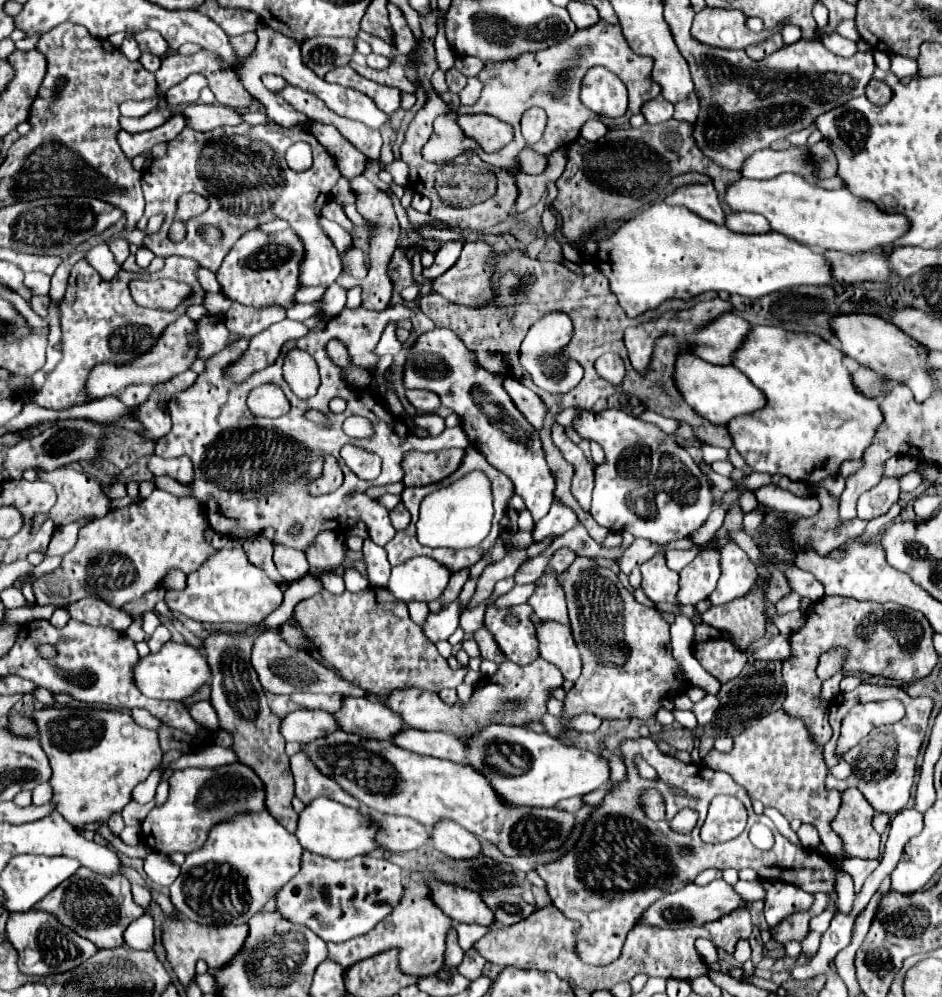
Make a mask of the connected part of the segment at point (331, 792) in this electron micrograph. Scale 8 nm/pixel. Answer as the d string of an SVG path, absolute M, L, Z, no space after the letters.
M303 752L291 756L291 772L295 778L295 796L303 804L309 804L309 800L313 800L313 798L325 796L343 806L349 806L355 810L359 808L359 802L353 796L349 796L347 792L343 792L335 780L321 776L321 772L317 772L317 768L313 768L313 764L309 764L309 758Z

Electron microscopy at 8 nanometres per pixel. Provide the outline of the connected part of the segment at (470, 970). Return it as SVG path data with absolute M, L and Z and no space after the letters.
M467 950L463 962L457 966L455 972L451 972L450 977L453 977L455 974L463 974L463 976L467 976L469 980L475 980L475 978L481 976L481 970L483 970L485 964L487 964L487 962L485 962L475 950Z

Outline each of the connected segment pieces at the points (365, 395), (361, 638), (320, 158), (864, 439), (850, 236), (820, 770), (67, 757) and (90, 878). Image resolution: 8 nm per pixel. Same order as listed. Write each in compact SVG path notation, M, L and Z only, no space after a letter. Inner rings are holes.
M233 302L233 306L223 316L223 324L229 328L229 332L237 334L239 340L227 344L221 352L207 358L205 372L197 376L193 386L189 386L185 392L175 394L167 402L167 408L171 414L172 429L163 440L159 440L155 444L155 454L161 458L175 458L175 456L189 456L191 458L193 468L195 468L195 482L191 484L191 488L195 492L195 498L205 506L207 518L209 518L209 524L213 530L217 530L219 534L225 534L225 530L219 530L219 518L233 520L235 528L243 528L243 530L249 530L255 534L259 534L265 528L275 528L277 534L273 540L283 546L297 548L297 550L305 550L315 540L315 536L319 532L323 532L325 528L343 532L357 520L363 520L367 524L369 538L379 546L385 546L395 536L395 528L391 526L389 512L383 506L379 506L375 500L365 496L365 490L371 486L385 486L385 484L401 482L403 474L401 474L399 462L401 462L401 456L405 454L405 450L432 452L443 450L443 448L467 448L470 445L469 438L461 426L445 428L439 436L417 438L415 434L409 432L409 428L403 422L389 416L389 412L385 410L385 404L379 396L371 396L369 392L351 390L347 386L341 370L337 366L333 366L329 356L325 354L325 346L329 340L339 338L347 344L349 354L353 356L355 364L359 364L367 370L373 370L377 364L377 358L371 354L371 350L377 346L385 326L393 320L403 318L401 312L407 312L409 320L415 316L415 312L403 304L389 304L381 312L367 310L363 306L353 308L353 310L345 308L341 314L337 314L335 318L329 320L325 330L321 330L321 332L311 330L301 340L285 342L285 346L281 348L281 356L275 360L273 366L253 374L249 380L245 380L241 384L231 384L229 380L223 378L223 368L241 358L241 354L245 352L245 348L249 344L249 338L253 338L255 334L263 332L271 324L285 318L285 310L277 308L277 306L257 312L255 308L241 306L241 304ZM289 348L307 350L317 362L319 374L321 374L321 386L313 398L307 398L307 400L297 398L289 390L289 386L281 374L283 356ZM265 382L273 382L283 388L283 392L287 394L287 400L291 402L291 410L289 410L289 414L285 414L281 418L273 418L273 420L261 418L261 424L259 424L259 418L249 412L245 398L251 388L265 384ZM335 396L341 396L347 400L349 408L343 414L333 414L329 410L329 400ZM309 408L317 408L323 414L331 416L333 426L321 428L321 426L315 426L309 420L305 420L303 414ZM347 416L367 418L373 426L373 436L363 438L363 440L349 438L341 428L343 420ZM343 444L355 444L355 446L361 446L361 448L371 450L381 456L383 468L381 468L381 474L377 476L377 480L359 480L341 462L341 470L345 474L345 480L337 488L337 492L331 492L331 494L319 496L319 498L307 496L307 492L303 488L305 480L317 478L321 474L323 454L331 454L331 456L339 458L339 450ZM293 526L301 528L301 532L297 536L289 534L289 530Z
M367 588L363 592L331 594L317 592L297 602L293 618L309 636L321 660L337 670L345 680L363 690L385 696L393 688L417 686L431 692L457 688L467 670L451 670L437 648L425 640L419 626L409 618L407 604L397 600L389 588Z
M269 122L267 126L249 126L249 124L245 126L243 124L243 126L237 126L237 128L221 128L221 130L213 130L213 132L197 132L197 130L185 128L177 136L177 140L167 144L165 156L159 158L159 160L153 160L149 164L149 168L143 170L141 188L143 188L143 196L145 196L145 214L137 222L137 228L145 230L149 216L153 216L157 212L167 214L167 224L157 234L153 234L153 238L145 238L143 240L143 248L149 248L155 256L165 256L165 258L167 256L185 256L185 258L191 258L191 260L199 262L201 266L217 272L217 268L221 266L221 260L229 252L231 244L243 232L247 232L251 228L257 228L259 224L269 222L273 218L283 218L283 220L287 220L291 224L291 228L297 232L297 236L301 236L301 242L305 244L305 264L301 266L301 286L317 286L317 284L331 286L337 280L337 276L341 274L341 260L339 260L339 254L337 254L337 248L333 246L333 242L321 232L319 220L321 220L321 206L329 200L329 190L339 180L339 176L341 174L337 172L337 166L333 164L333 158L329 154L325 154L325 148L317 142L317 138L305 126L283 128L283 126L277 126L275 122ZM213 138L245 138L245 154L239 152L239 150L219 148L219 146L215 146ZM297 140L309 142L311 148L313 148L313 158L317 158L317 162L309 170L305 170L305 172L293 172L285 164L285 150L291 144L295 144ZM185 190L191 190L191 192L197 192L197 194L203 194L203 196L209 198L211 206L205 212L201 224L203 226L215 226L223 234L223 242L221 244L211 246L211 244L203 242L203 234L201 232L187 234L183 242L171 242L169 240L167 232L169 232L169 228L173 224L175 204L177 204L179 196Z
M753 326L733 354L731 364L753 380L767 400L761 410L737 416L727 424L733 446L753 472L783 474L791 480L805 482L819 482L827 476L835 476L843 460L859 460L863 456L863 450L875 436L879 420L883 420L879 400L869 400L853 388L851 376L843 366L843 354L815 334L795 334L779 326Z
M779 174L771 180L749 180L739 178L735 182L727 184L725 190L725 202L733 212L755 212L769 220L771 230L779 232L791 240L797 240L805 246L817 246L821 250L841 250L841 252L867 252L867 250L879 250L885 244L891 244L895 238L903 236L909 228L907 220L899 214L885 214L875 204L863 202L861 198L851 196L847 190L823 190L811 182L807 182L803 176L797 174Z
M785 710L771 712L737 734L731 752L711 748L703 758L703 764L731 774L731 778L747 790L751 800L777 808L787 820L801 820L803 824L815 826L829 854L841 852L841 840L831 830L831 820L837 814L843 792L827 788L825 776L829 770L823 762L823 746L811 738L811 732L801 718L791 716Z
M57 708L33 712L39 742L51 764L53 804L69 824L83 826L123 810L131 800L131 790L143 782L161 762L163 752L155 730L133 722L127 710L73 708L67 716L57 718Z
M81 866L61 888L55 888L37 904L39 910L53 912L61 924L73 928L79 936L91 940L97 948L117 948L123 944L123 932L131 920L145 914L141 906L133 902L131 886L125 876L103 876Z

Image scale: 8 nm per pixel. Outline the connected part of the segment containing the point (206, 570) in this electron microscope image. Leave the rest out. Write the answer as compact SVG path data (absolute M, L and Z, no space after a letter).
M229 540L229 544L227 544L225 548L217 550L215 554L211 554L199 570L191 572L191 574L187 576L187 588L185 588L185 590L181 590L181 592L169 590L169 592L165 594L165 602L167 602L167 606L169 606L171 610L181 612L181 614L185 614L187 618L193 618L193 620L199 620L199 622L259 624L261 620L265 620L265 618L281 604L281 600L283 600L283 592L279 590L279 586L277 586L275 582L271 582L271 580L265 576L263 570L255 568L255 566L249 562L247 556L245 556L245 552L243 552L243 548L241 548L241 542L233 542L233 540Z

